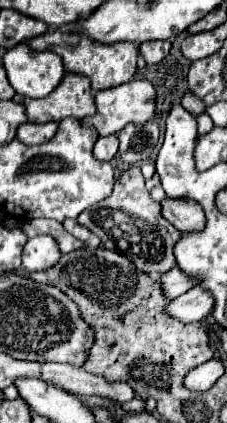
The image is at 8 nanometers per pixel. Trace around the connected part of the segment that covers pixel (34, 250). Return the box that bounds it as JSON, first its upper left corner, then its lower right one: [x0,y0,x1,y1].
[22,236,62,272]

